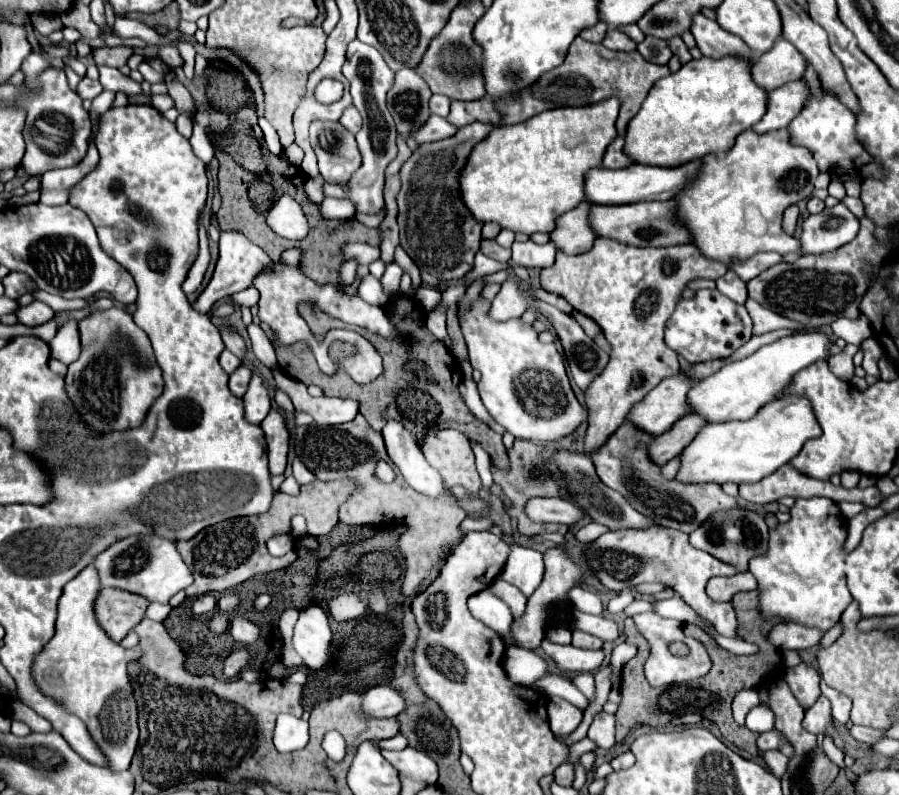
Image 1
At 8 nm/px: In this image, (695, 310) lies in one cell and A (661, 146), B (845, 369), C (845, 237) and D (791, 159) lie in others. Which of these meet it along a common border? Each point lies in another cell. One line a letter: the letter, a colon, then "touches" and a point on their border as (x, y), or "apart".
A: apart
B: apart
C: apart
D: apart

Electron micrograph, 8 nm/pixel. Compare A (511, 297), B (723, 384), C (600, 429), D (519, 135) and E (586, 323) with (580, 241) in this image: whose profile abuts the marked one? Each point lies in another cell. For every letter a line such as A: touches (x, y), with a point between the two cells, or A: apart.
A: apart
B: apart
C: touches (579, 253)
D: touches (563, 214)
E: apart

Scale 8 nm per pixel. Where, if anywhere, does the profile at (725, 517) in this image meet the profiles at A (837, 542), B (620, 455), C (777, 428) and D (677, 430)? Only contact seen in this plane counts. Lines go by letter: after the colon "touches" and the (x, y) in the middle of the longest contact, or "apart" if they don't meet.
A: touches (762, 554)
B: touches (711, 515)
C: apart
D: apart

